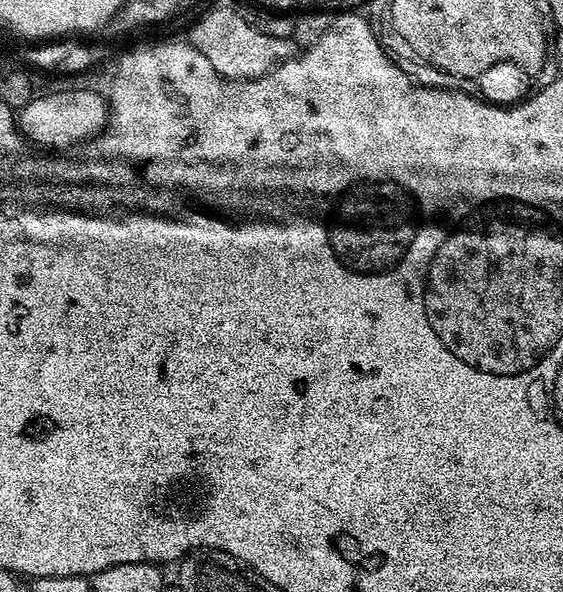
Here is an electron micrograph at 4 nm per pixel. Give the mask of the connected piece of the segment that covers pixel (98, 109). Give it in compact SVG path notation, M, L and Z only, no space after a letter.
M60 89L57 93L44 93L33 96L25 109L19 110L20 132L33 146L36 145L73 145L93 138L101 133L110 116L110 105L100 93L92 89Z

